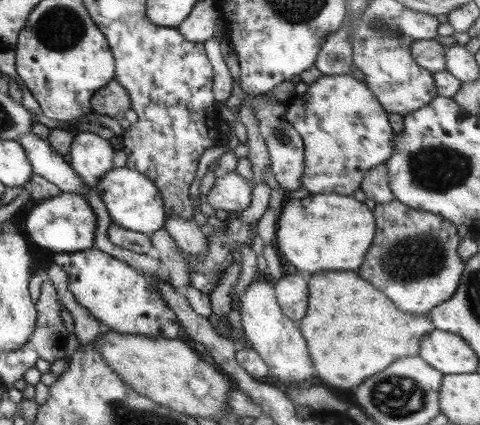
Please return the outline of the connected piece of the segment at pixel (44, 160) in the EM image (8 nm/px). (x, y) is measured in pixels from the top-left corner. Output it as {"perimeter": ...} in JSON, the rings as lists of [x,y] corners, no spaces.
{"perimeter":[[[24,133],[18,137],[17,142],[25,150],[33,174],[52,183],[60,192],[81,196],[86,193],[82,179],[63,160],[61,154],[50,148],[47,140],[39,139],[33,133]]]}

